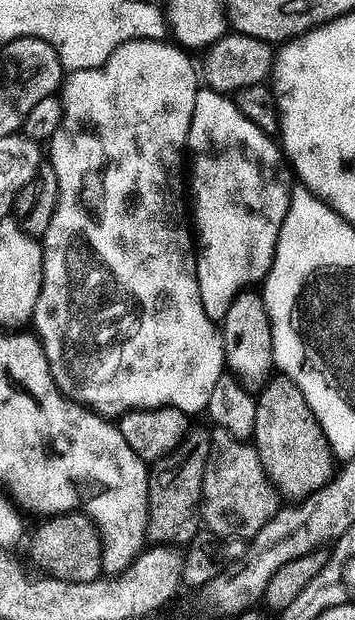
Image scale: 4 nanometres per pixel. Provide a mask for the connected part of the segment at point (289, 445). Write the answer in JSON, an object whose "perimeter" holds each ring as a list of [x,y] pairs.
{"perimeter":[[[274,375],[256,394],[256,399],[255,431],[251,441],[252,444],[256,445],[259,459],[263,463],[273,486],[277,488],[278,494],[285,499],[300,499],[326,485],[335,472],[335,458],[333,452],[329,450],[329,445],[325,442],[325,436],[315,419],[315,415],[309,410],[303,399],[303,391],[299,391],[299,387],[295,387],[295,383],[290,377]]]}

